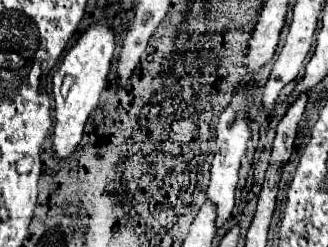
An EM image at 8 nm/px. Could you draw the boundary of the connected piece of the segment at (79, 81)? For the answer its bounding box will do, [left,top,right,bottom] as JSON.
[53,17,115,157]

